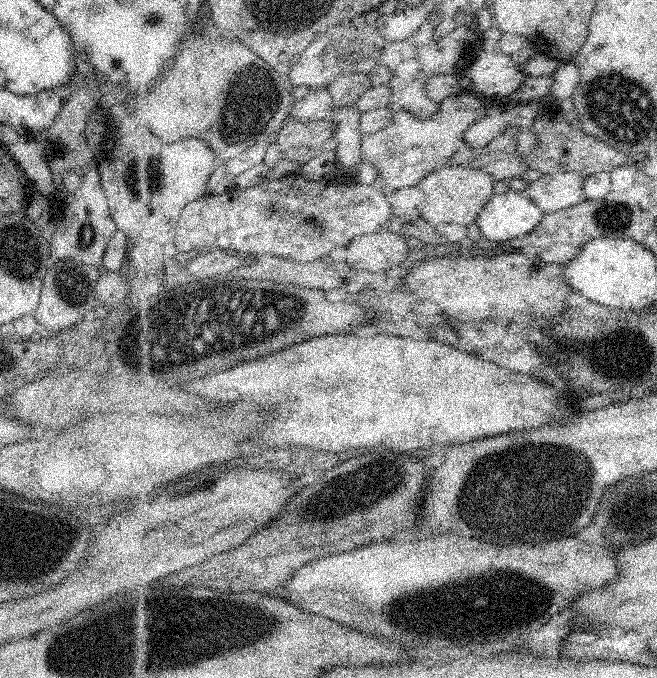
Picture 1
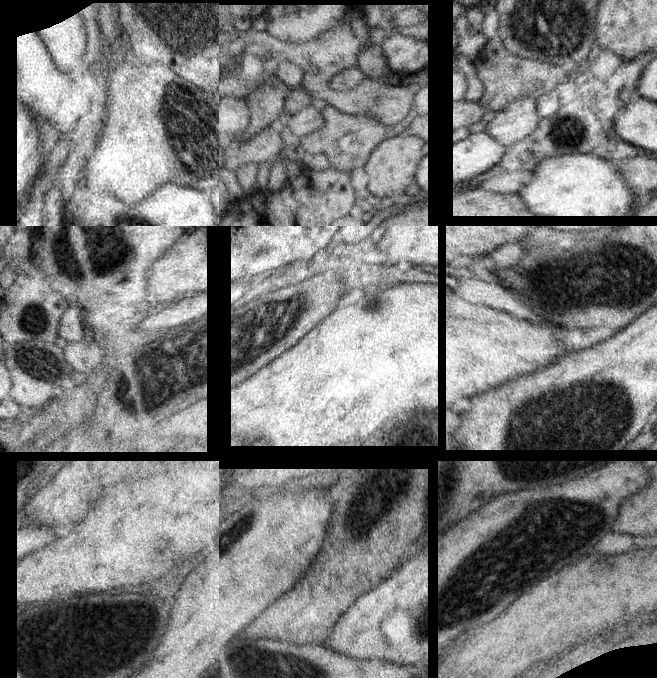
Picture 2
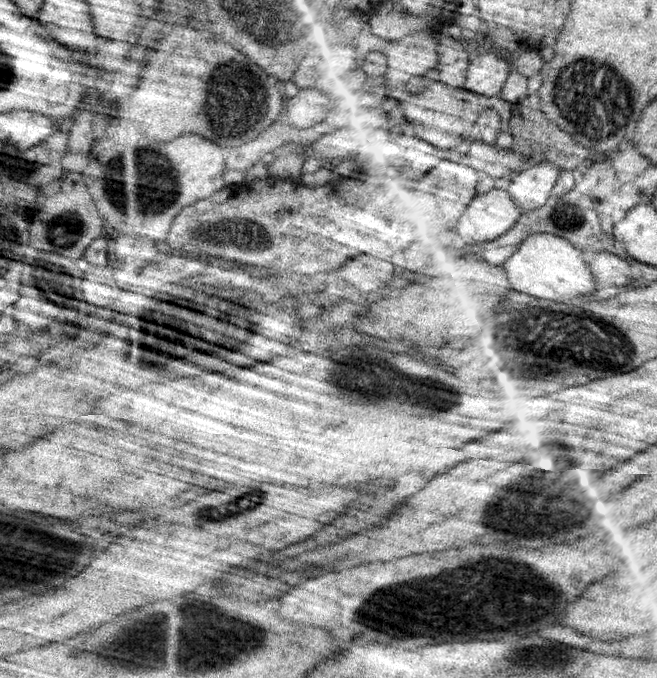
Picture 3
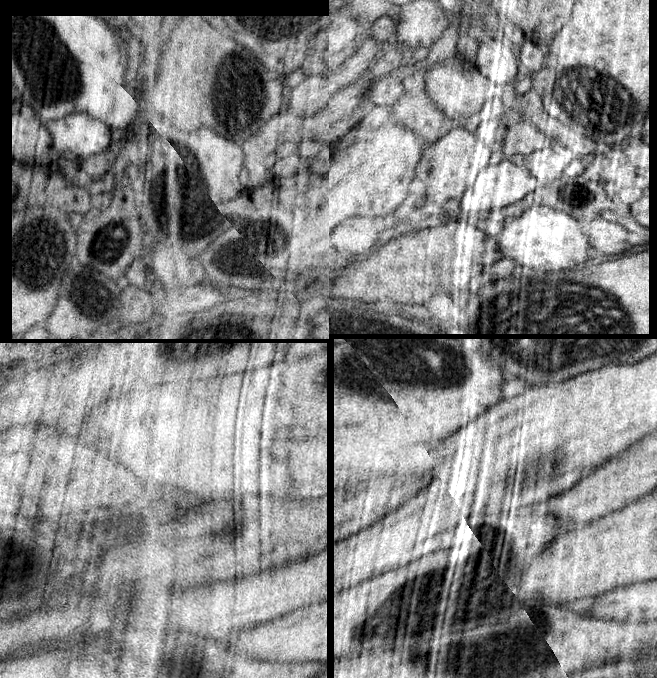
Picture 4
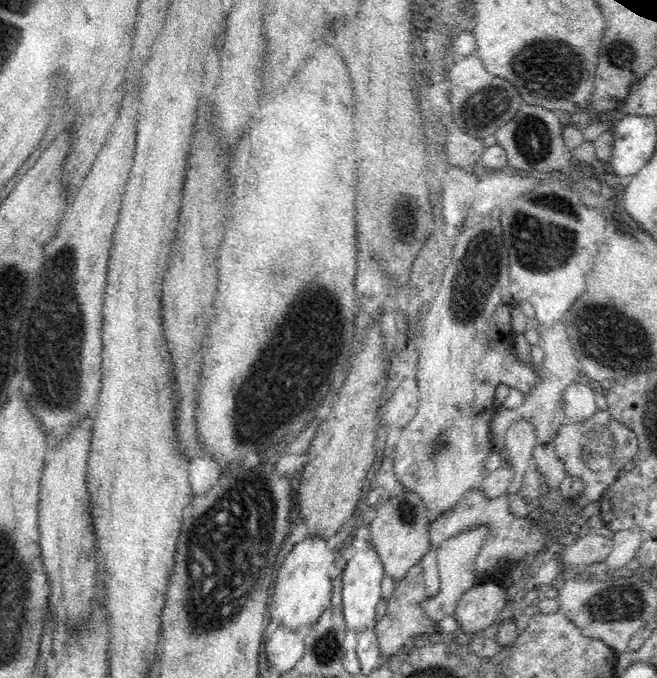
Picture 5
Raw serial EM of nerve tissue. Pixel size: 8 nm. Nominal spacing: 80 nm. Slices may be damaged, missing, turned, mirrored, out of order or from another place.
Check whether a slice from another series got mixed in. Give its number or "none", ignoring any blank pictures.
none

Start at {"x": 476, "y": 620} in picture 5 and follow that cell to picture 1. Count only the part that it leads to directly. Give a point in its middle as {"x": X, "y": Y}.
{"x": 496, "y": 78}

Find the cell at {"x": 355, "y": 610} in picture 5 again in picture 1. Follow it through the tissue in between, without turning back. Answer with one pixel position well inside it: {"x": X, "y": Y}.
{"x": 512, "y": 216}

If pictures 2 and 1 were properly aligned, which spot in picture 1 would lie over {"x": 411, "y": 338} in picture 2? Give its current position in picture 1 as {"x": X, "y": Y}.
{"x": 401, "y": 385}

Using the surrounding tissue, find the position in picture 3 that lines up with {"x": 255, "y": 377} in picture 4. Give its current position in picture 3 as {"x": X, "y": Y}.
{"x": 236, "y": 376}

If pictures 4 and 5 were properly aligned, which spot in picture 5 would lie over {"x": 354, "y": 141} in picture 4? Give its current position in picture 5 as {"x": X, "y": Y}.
{"x": 480, "y": 438}

